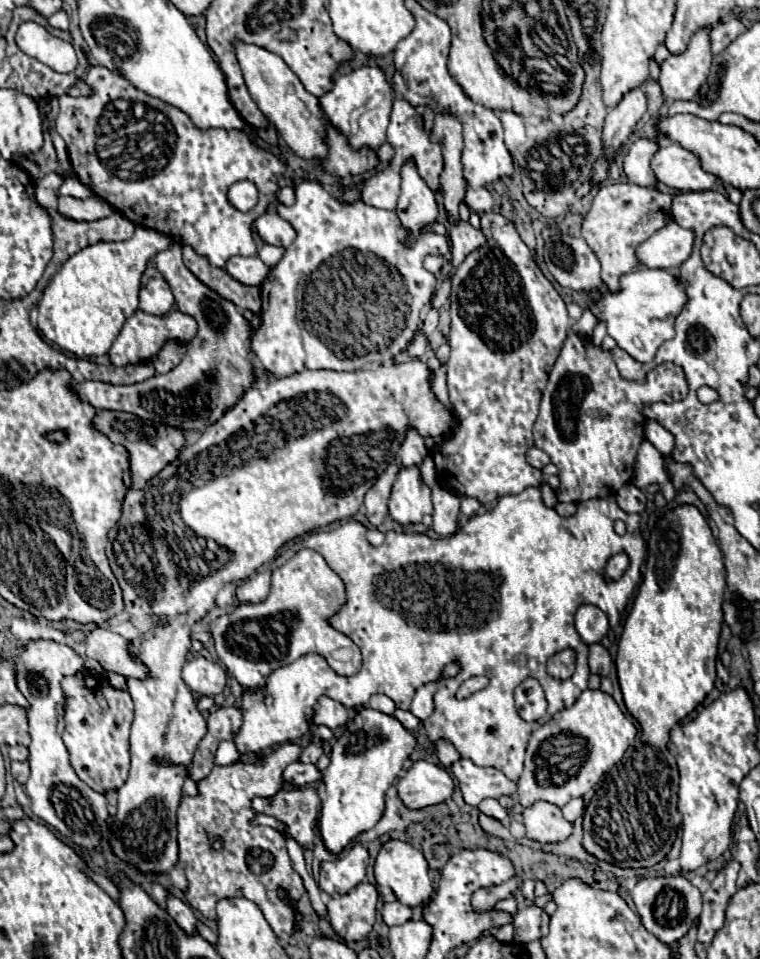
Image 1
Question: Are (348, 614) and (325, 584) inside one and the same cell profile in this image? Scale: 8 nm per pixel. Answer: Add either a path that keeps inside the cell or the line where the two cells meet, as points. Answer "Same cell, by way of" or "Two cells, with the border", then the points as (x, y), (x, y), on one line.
Two cells, with the border (353, 642), (347, 635), (335, 631), (328, 624), (327, 619), (343, 607), (346, 593), (343, 581), (327, 565), (323, 557)

